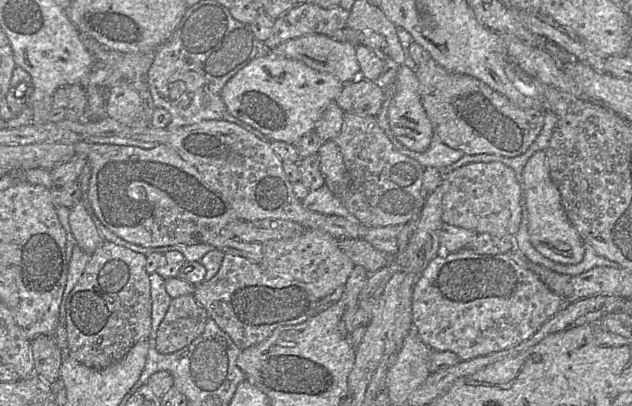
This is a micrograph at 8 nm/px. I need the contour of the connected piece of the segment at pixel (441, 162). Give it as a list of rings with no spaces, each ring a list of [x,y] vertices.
[[[433,135],[429,148],[424,152],[412,151],[400,142],[392,142],[392,144],[400,153],[416,160],[424,168],[435,167],[444,169],[465,155],[462,151],[445,145],[436,135]]]

